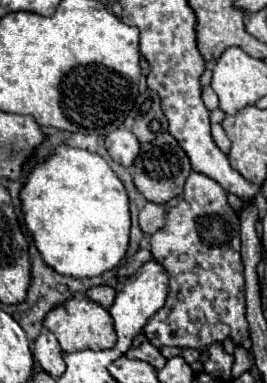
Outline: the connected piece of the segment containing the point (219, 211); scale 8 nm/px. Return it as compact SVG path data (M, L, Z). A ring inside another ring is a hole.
M190 173L184 185L184 199L170 209L166 217L166 225L150 237L152 259L166 267L170 283L168 283L168 299L164 307L150 317L144 327L148 341L162 347L178 347L178 349L198 349L204 351L212 343L222 343L224 339L232 339L238 347L250 337L246 307L244 307L244 275L240 261L240 217L228 205L226 191L210 177L202 173Z

